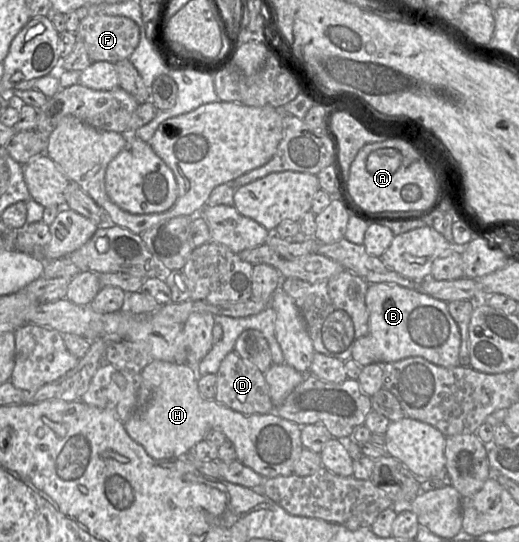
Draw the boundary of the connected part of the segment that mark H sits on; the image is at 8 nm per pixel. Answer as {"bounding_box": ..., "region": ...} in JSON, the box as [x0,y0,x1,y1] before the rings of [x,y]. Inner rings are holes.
{"bounding_box":[124,360,304,478],"region":[[[152,360],[140,372],[139,406],[124,423],[129,436],[140,444],[155,459],[182,457],[201,440],[205,440],[211,429],[220,430],[235,447],[237,458],[245,466],[265,478],[293,474],[294,464],[304,446],[301,442],[301,426],[284,419],[275,412],[244,414],[235,411],[215,399],[205,399],[198,390],[198,374],[194,366],[162,360]]]}

